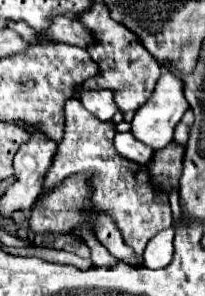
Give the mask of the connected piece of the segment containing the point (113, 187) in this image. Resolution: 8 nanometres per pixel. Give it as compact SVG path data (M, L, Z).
M69 99L65 105L65 135L57 145L57 155L45 177L43 191L57 187L65 177L73 173L93 171L93 207L109 213L123 233L125 243L133 247L137 255L143 255L147 241L161 229L171 227L171 209L163 193L159 193L159 189L151 183L147 167L115 153L115 147L111 145L111 137L115 137L115 133L117 129L113 121L99 121L97 117L91 117L87 109L83 109L81 101Z

